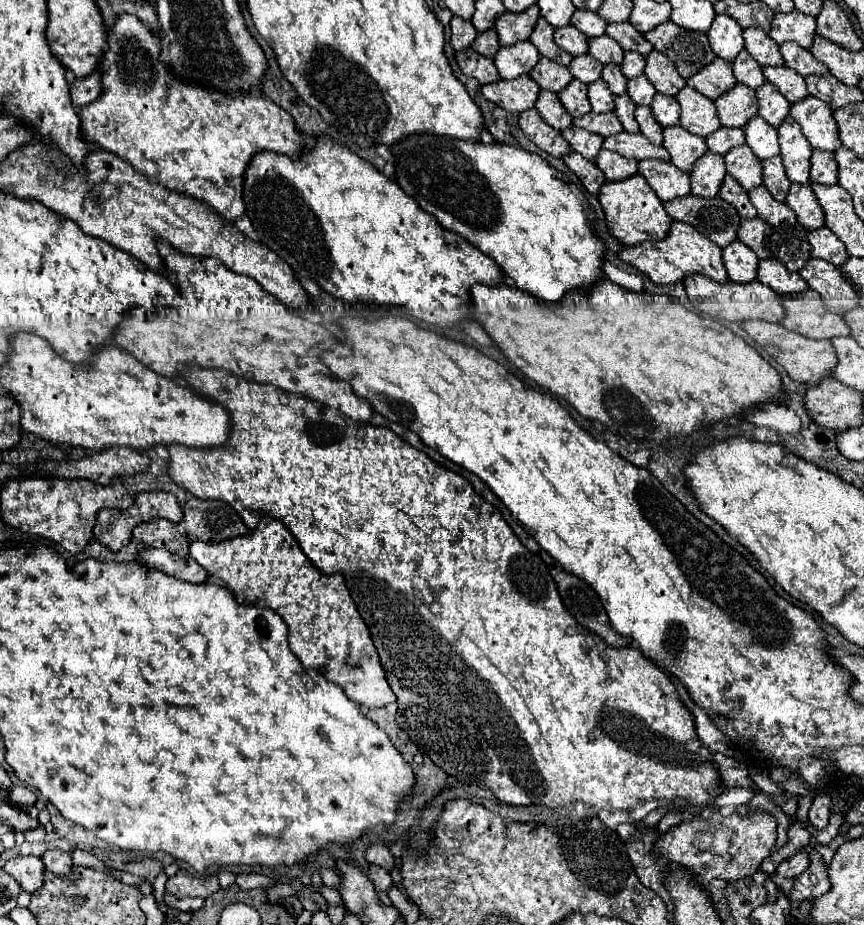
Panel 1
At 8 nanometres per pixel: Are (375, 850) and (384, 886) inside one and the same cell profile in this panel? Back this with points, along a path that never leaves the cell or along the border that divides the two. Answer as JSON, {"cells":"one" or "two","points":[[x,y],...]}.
{"cells":"two","points":[[371,866],[380,866],[386,869],[386,871],[390,872]]}

